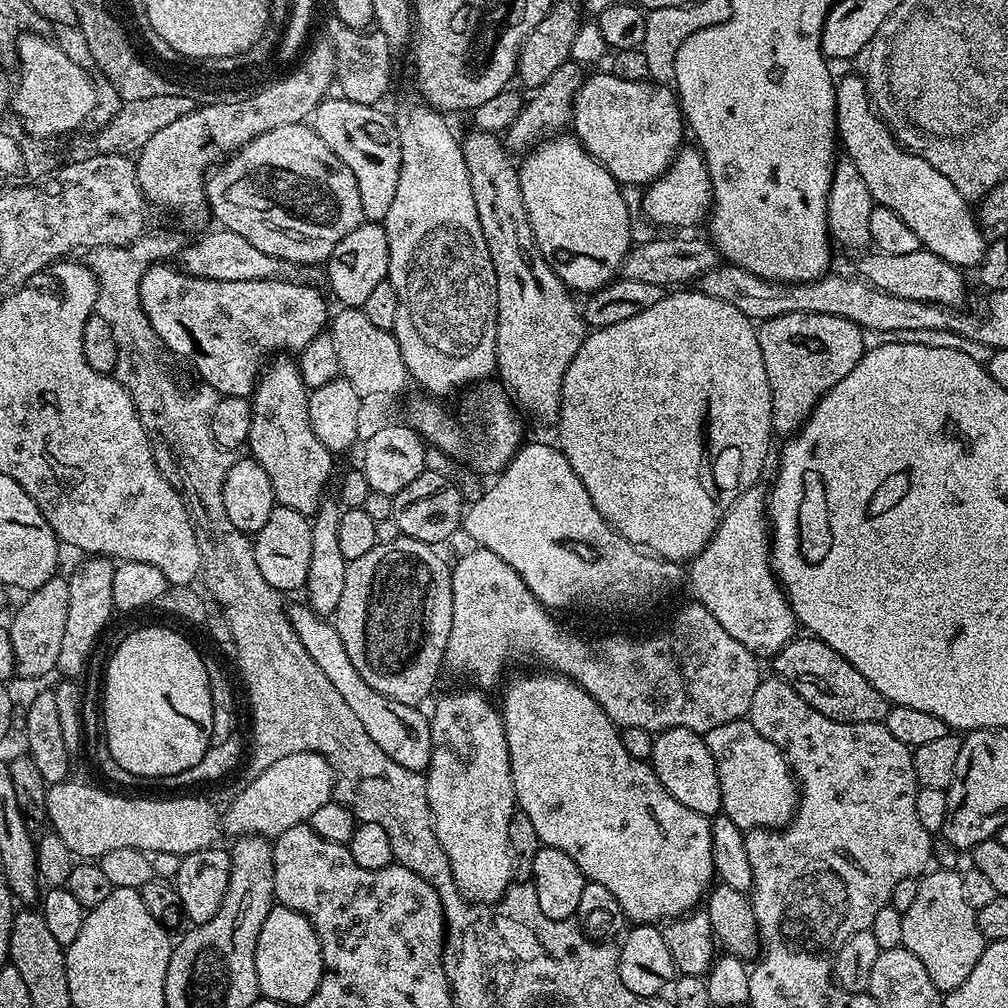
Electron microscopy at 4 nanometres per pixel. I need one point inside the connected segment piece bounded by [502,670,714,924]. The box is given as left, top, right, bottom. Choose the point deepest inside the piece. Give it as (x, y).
(584, 795)

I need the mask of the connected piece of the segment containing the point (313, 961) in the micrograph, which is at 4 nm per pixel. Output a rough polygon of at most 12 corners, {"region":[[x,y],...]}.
{"region":[[272,907],[254,970],[263,999],[303,1006],[324,977],[310,921]]}

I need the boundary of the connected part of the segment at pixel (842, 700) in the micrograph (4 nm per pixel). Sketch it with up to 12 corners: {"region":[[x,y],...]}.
{"region":[[817,636],[771,657],[818,714],[879,724],[888,699]]}

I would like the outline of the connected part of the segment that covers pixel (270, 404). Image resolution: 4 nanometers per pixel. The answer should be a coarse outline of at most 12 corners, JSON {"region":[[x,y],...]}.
{"region":[[295,359],[250,397],[246,448],[276,504],[311,518],[334,453],[310,426]]}

